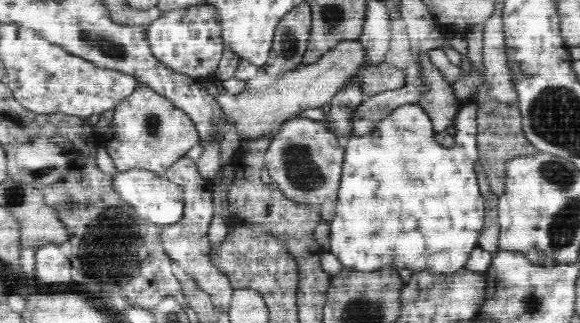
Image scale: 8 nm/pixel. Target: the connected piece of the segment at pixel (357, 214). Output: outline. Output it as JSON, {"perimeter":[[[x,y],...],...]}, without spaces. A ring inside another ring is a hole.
{"perimeter":[[[413,53],[412,63],[406,69],[405,79],[406,85],[399,90],[386,91],[372,97],[366,97],[354,111],[353,119],[351,120],[350,135],[351,137],[344,140],[344,161],[341,180],[339,183],[337,206],[335,215],[330,224],[331,235],[329,239],[328,251],[336,255],[344,268],[354,268],[356,272],[376,272],[380,267],[390,263],[408,263],[408,267],[426,267],[424,270],[430,270],[440,274],[450,275],[460,268],[464,268],[464,264],[479,240],[480,232],[484,227],[485,209],[484,198],[480,194],[478,179],[474,172],[474,165],[479,161],[479,151],[477,148],[477,114],[478,104],[475,101],[463,102],[462,106],[457,111],[455,144],[453,147],[446,148],[438,144],[434,140],[435,131],[433,130],[431,120],[427,115],[427,111],[420,107],[419,99],[425,92],[425,83],[421,82],[419,53]]]}

